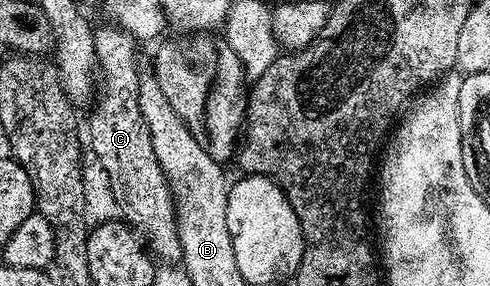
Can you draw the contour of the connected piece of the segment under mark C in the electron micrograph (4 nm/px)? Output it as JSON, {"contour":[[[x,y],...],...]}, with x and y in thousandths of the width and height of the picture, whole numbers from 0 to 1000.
{"contour":[[[224,77],[212,87],[212,98],[192,101],[194,206],[206,255],[206,318],[192,353],[196,364],[186,392],[186,423],[173,434],[173,476],[186,486],[186,531],[202,556],[237,706],[259,738],[257,766],[292,825],[300,822],[298,850],[324,909],[365,916],[371,913],[373,878],[365,783],[357,769],[357,689],[349,678],[341,612],[320,566],[320,538],[312,538],[312,497],[284,367],[288,248],[284,210],[276,199],[280,143],[247,94]]]}

